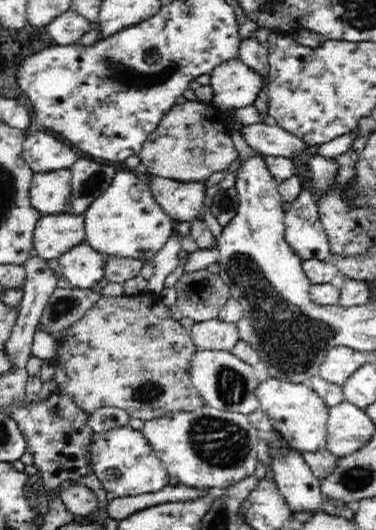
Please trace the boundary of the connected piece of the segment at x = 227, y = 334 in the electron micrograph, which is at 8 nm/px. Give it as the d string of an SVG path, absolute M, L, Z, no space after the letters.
M219 318L196 322L189 329L193 342L199 350L231 351L240 339L236 323L225 322Z

